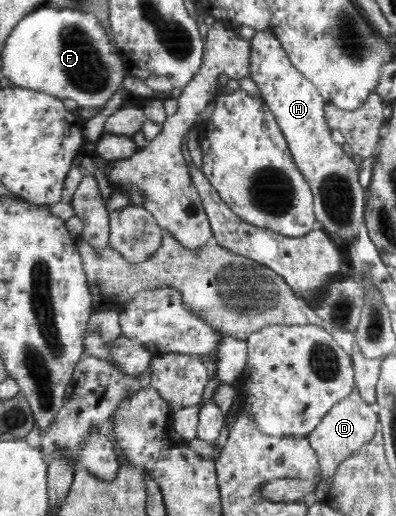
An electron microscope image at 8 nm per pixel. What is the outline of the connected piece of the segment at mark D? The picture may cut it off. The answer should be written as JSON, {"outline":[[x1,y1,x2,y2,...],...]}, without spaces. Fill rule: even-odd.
{"outline":[[354,387,351,395,336,403,328,414,318,423,318,426,307,436,309,443,317,453,321,467,320,483,324,489,333,487,333,475,337,469,360,450,366,443,369,443,377,431,378,417,371,411,369,403,365,403,360,391]]}

